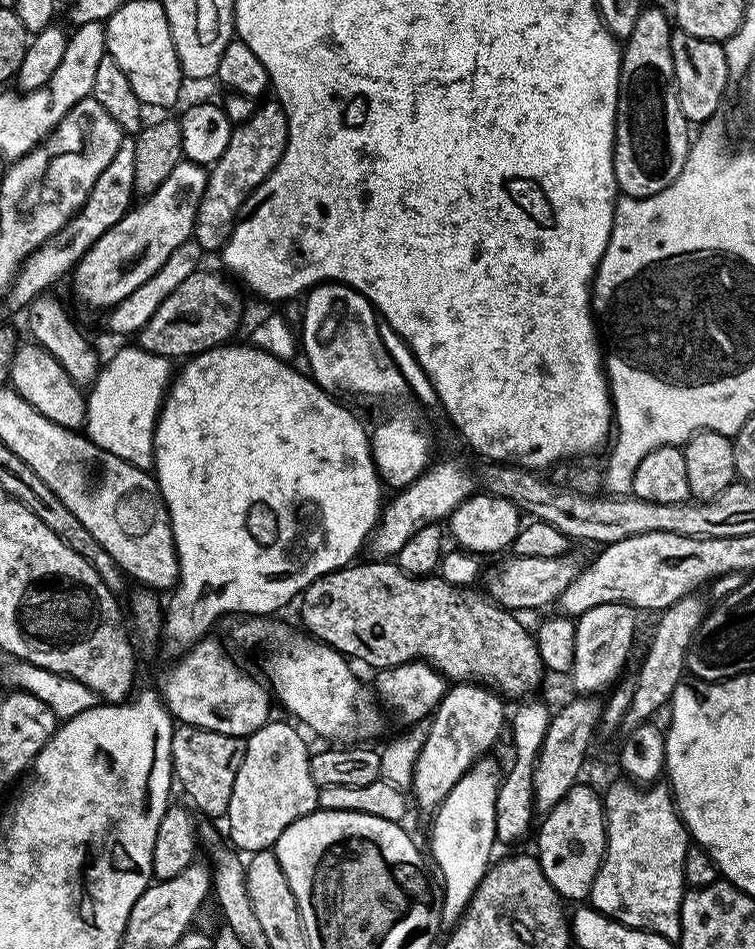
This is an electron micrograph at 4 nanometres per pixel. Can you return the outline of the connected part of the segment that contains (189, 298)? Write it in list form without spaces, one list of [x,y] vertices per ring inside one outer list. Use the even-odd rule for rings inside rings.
[[[204,271],[190,274],[190,278],[186,278],[186,282],[182,282],[182,286],[178,286],[178,290],[154,310],[154,314],[150,314],[150,322],[139,330],[139,347],[159,356],[191,358],[199,352],[221,347],[235,337],[232,335],[236,332],[236,323],[244,312],[241,289],[227,275]]]

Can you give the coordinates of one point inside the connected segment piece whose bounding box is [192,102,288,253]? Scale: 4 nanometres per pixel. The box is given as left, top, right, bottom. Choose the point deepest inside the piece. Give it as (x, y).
(256, 146)

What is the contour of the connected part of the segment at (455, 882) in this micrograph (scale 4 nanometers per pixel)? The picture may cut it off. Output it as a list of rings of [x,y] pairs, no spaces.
[[[489,754],[477,760],[469,768],[468,773],[452,787],[450,794],[444,799],[444,803],[435,809],[433,815],[436,817],[432,820],[432,856],[430,852],[430,860],[435,871],[437,868],[441,878],[444,879],[444,900],[442,896],[442,903],[439,905],[438,911],[441,921],[448,926],[459,924],[465,909],[472,901],[472,896],[478,890],[482,878],[488,873],[494,860],[492,847],[497,847],[498,844],[495,832],[495,804],[502,779],[502,768],[500,770],[500,764],[494,757],[495,755]]]

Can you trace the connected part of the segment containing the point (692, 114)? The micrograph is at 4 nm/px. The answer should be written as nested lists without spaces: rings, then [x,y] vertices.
[[[676,30],[670,38],[670,54],[674,58],[678,106],[682,106],[682,114],[689,125],[703,126],[717,115],[730,83],[724,45],[718,40],[694,38],[692,34]]]

